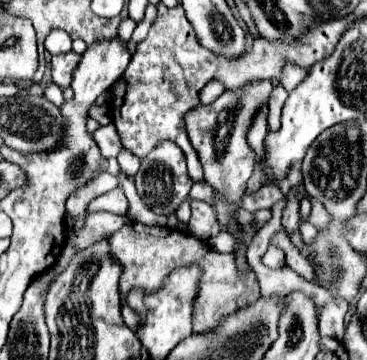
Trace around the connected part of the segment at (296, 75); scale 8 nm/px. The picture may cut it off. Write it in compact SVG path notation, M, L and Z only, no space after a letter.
M288 64L288 66L284 66L284 80L282 80L280 84L286 88L286 92L292 92L292 90L294 90L306 76L308 76L306 70Z

